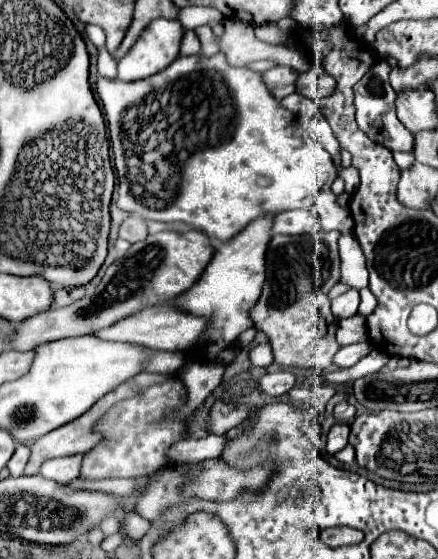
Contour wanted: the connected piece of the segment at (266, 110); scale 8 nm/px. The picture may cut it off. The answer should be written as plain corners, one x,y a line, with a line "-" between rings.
222,53
214,57
180,55
170,67
142,81
124,83
120,79
99,78
98,95
106,111
110,141
114,147
114,165
120,181
120,209
130,213
138,211
144,219
152,221
182,221
220,241
232,239
262,213
294,209
310,211
316,221
316,230
342,233
353,230
354,219
348,207
350,196
336,196
330,189
338,174
332,159
326,159
322,143
308,135
310,119
296,117
282,109
280,101
274,99
262,83
260,73
248,67
230,67

